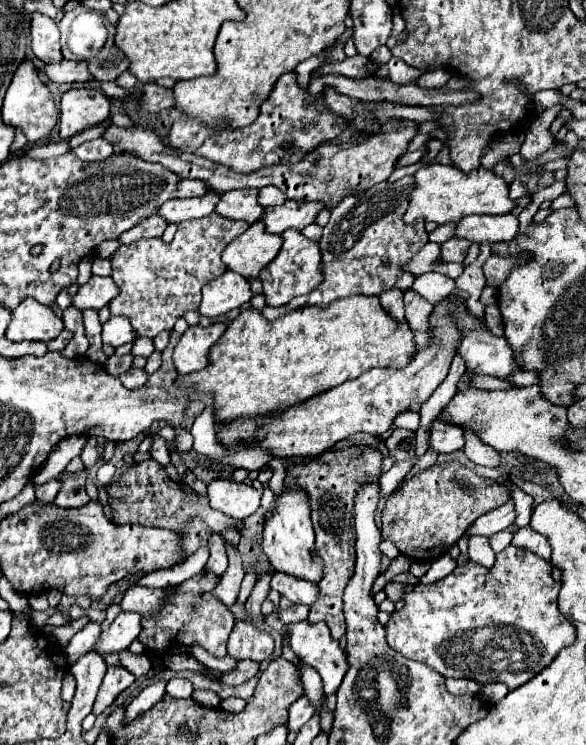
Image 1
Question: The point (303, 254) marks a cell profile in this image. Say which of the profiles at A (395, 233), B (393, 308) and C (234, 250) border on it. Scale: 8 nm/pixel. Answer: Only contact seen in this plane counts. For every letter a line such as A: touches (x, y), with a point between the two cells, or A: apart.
A: touches (312, 289)
B: apart
C: touches (274, 257)

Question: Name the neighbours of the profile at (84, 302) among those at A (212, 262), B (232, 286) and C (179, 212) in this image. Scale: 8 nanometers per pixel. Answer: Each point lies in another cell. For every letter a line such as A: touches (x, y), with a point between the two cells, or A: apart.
A: touches (117, 287)
B: apart
C: apart

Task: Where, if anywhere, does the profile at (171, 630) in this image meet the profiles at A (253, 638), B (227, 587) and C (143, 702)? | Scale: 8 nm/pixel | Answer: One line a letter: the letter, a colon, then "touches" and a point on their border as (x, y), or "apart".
A: touches (228, 637)
B: touches (219, 598)
C: apart

